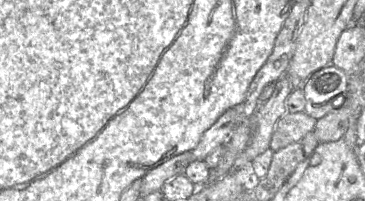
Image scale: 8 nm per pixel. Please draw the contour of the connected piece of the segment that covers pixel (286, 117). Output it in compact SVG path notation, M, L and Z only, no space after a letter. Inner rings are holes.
M304 111L286 112L277 122L270 141L270 149L274 152L289 144L301 140L307 133L314 130L317 119Z

